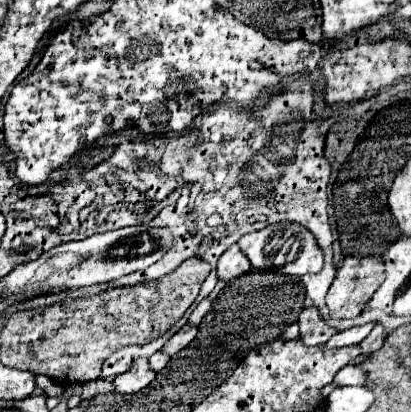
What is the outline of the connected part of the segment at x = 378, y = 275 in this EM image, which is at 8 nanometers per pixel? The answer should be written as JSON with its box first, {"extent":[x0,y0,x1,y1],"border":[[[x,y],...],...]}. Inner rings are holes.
{"extent":[326,256,386,318],"border":[[[346,256],[338,268],[338,274],[328,290],[326,296],[326,304],[330,308],[332,318],[356,318],[366,302],[372,298],[372,294],[376,292],[378,284],[382,284],[382,280],[386,278],[386,268],[384,268],[384,258],[382,256]]]}

